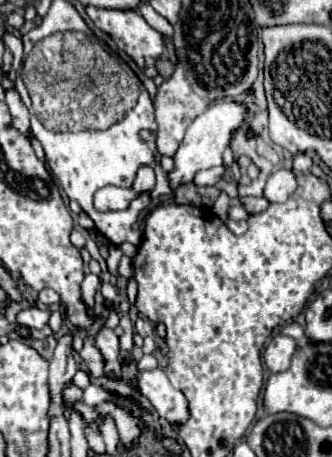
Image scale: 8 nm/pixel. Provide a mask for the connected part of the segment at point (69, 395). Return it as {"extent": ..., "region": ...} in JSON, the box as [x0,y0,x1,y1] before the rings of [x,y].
{"extent":[63,383,83,417],"region":[[[69,383],[69,385],[63,389],[63,409],[65,409],[65,417],[71,415],[73,405],[75,405],[77,401],[81,401],[81,397],[83,397],[83,389],[79,389],[79,387],[73,385],[73,383]]]}

